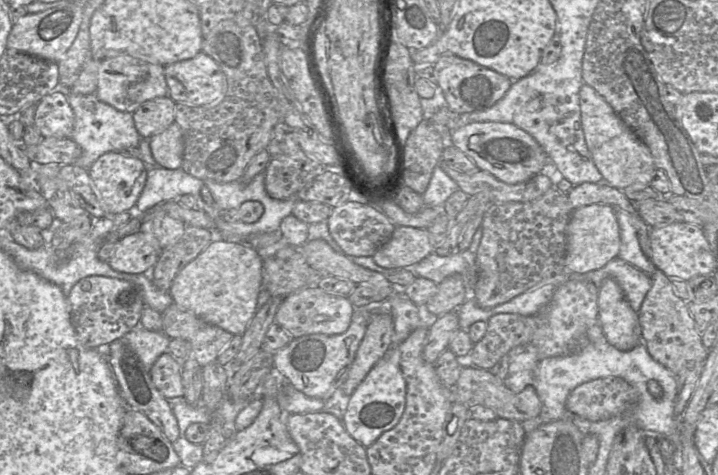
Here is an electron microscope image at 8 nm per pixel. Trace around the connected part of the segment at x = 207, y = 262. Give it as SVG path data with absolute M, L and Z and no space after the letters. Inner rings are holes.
M215 237L210 244L174 278L169 293L173 303L203 321L233 335L242 335L258 307L263 288L263 259L247 243Z

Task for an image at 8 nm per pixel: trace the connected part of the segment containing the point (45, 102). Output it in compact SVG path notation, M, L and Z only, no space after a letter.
M59 85L37 104L34 126L44 138L70 138L74 128L74 112L69 104L70 88Z

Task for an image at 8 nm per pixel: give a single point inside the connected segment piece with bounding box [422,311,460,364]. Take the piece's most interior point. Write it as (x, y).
(439, 334)

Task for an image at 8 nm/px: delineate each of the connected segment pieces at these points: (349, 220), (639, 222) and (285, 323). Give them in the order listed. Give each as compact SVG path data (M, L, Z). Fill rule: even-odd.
M346 202L333 207L327 219L330 235L346 256L372 257L390 238L396 226L370 203Z
M612 206L620 229L618 257L630 265L653 276L656 268L649 256L650 227L640 218L637 211L627 212L619 206Z
M318 286L305 287L282 299L275 323L293 338L311 334L339 335L349 328L354 310L347 297L327 293Z

